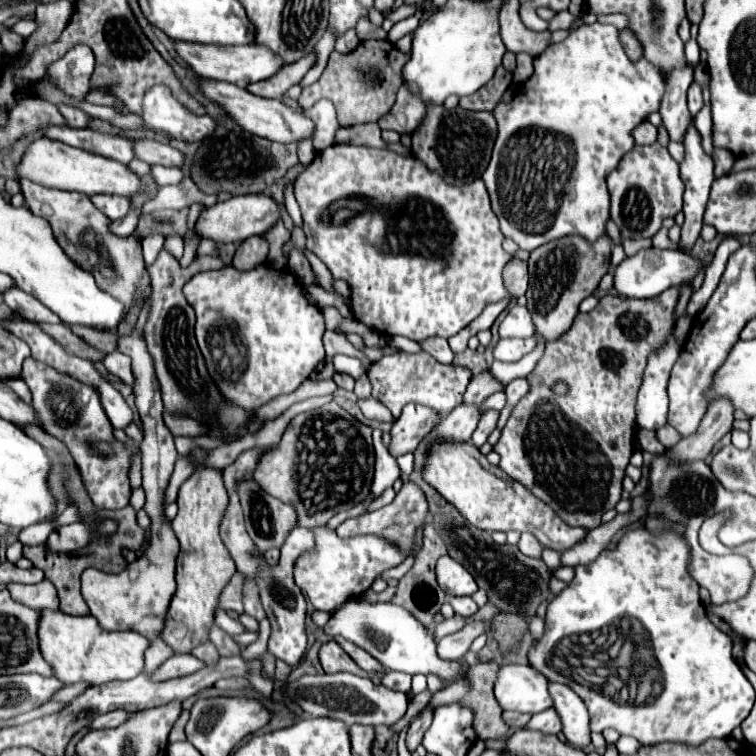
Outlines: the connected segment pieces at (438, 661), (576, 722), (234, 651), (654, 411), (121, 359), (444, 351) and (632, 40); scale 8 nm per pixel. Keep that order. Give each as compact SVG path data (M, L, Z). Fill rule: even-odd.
M351 596L343 602L343 606L329 614L329 622L325 624L323 632L327 636L343 636L355 646L361 646L389 670L405 672L411 676L435 674L441 682L467 680L467 674L457 660L439 658L435 636L427 628L423 628L423 624L419 624L419 620L411 616L411 612L391 602L371 604L361 596Z
M549 684L553 696L553 706L563 722L563 734L575 748L591 746L591 728L589 714L583 700L563 684Z
M217 624L211 626L209 640L217 646L217 650L219 650L221 656L237 656L241 652L241 648L231 640L231 636L225 630L221 630Z
M671 332L663 346L647 358L643 382L637 394L637 424L647 430L657 430L667 422L667 382L673 364L677 362L681 346Z
M111 352L105 356L103 366L107 368L107 372L111 372L113 376L117 376L119 380L123 380L125 384L133 384L133 374L131 374L131 358L121 354L121 352Z
M431 338L431 340L421 340L419 342L419 346L421 346L421 350L425 350L425 352L429 352L433 358L437 358L439 362L443 362L443 364L449 364L451 360L453 360L453 352L451 352L451 348L449 348L449 344L447 344L447 340L443 340L443 338Z
M625 28L625 30L619 30L619 36L621 36L621 44L623 44L627 56L629 56L631 60L639 60L639 56L643 54L643 50L641 50L639 40L633 36L633 32L629 32L629 30Z

